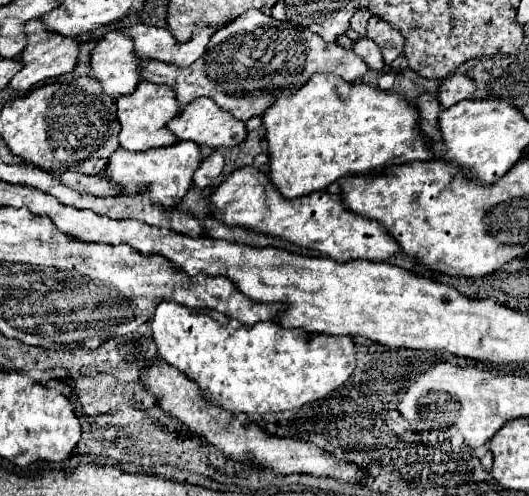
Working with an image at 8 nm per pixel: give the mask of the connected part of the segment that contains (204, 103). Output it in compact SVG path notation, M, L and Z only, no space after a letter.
M196 98L168 124L168 130L180 140L192 140L208 148L236 146L246 138L244 122L222 110L212 98Z

